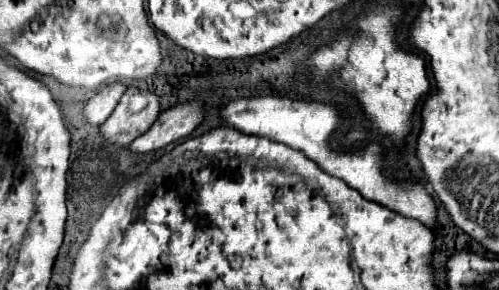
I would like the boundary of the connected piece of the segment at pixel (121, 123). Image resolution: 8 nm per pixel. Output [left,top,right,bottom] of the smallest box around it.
[100,86,160,146]

